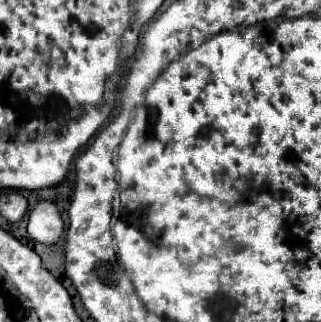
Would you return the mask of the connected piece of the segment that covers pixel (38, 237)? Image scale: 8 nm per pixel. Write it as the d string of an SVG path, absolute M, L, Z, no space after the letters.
M37 201L33 211L29 213L29 227L31 239L51 245L61 239L63 233L63 219L59 207L53 201Z

